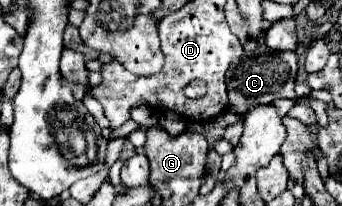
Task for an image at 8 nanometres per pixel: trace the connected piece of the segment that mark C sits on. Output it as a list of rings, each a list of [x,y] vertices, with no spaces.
[[[259,43],[255,51],[243,53],[227,69],[227,93],[229,109],[237,115],[245,115],[251,107],[269,105],[279,97],[295,97],[295,75],[297,75],[297,55],[293,51],[273,51],[265,43]]]

